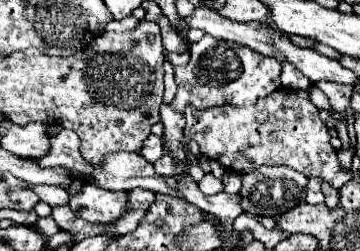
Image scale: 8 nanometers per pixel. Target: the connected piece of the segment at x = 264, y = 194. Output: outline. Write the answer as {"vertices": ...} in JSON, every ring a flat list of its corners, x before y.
{"vertices":[[262,166,262,168,242,176,242,190,240,190,242,208,244,208,244,212,248,212,252,216,272,216,272,218,280,216,286,210,304,202,306,184,308,184,308,178,288,166,278,166,278,168]]}

